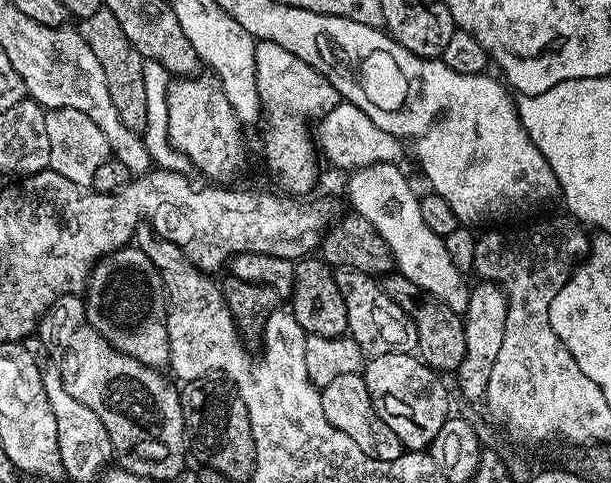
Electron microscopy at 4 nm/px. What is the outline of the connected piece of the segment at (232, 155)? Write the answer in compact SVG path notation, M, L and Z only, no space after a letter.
M176 79L168 87L168 141L185 162L189 161L212 183L232 183L244 165L242 122L230 99L215 80Z

